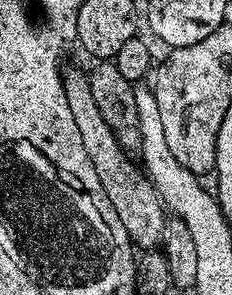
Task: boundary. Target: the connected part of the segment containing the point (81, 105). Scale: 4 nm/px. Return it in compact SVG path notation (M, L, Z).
M67 70L62 72L62 77L65 97L69 101L69 113L73 113L77 133L81 133L81 145L85 145L89 161L93 161L93 169L97 169L97 177L105 189L105 197L109 197L109 205L113 205L121 225L125 225L125 233L136 248L158 248L163 242L163 230L168 218L163 200L147 178L144 168L136 160L136 164L131 160L134 158L124 151L113 129L105 125L105 117L101 117L101 109L97 109L97 101L93 101L90 78L84 72L82 75L79 71Z

